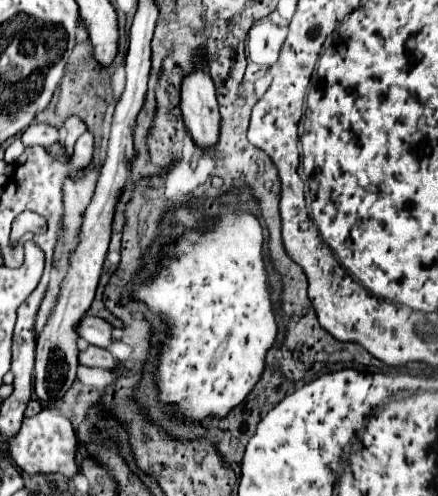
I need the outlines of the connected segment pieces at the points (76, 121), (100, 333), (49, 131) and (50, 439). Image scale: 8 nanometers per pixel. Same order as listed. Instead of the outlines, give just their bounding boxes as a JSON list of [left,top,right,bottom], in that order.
[[64,116,87,156],[77,317,115,347],[21,123,61,147],[7,409,81,479]]

